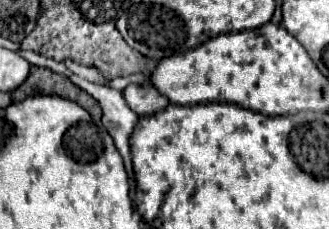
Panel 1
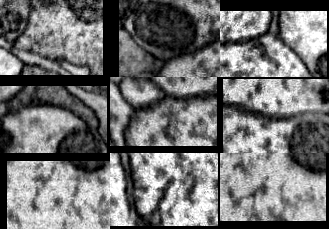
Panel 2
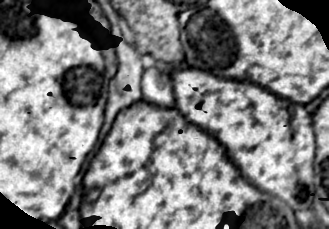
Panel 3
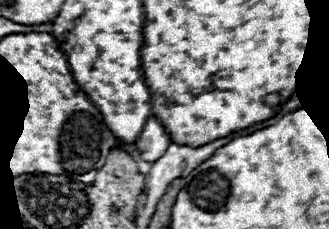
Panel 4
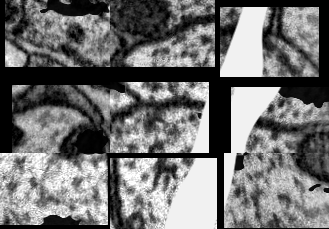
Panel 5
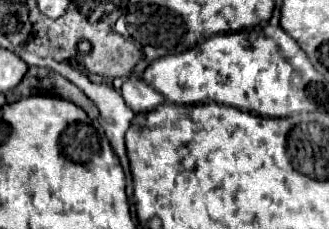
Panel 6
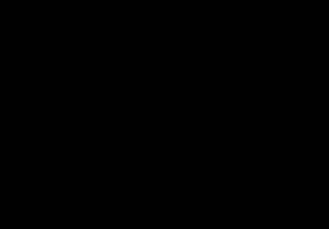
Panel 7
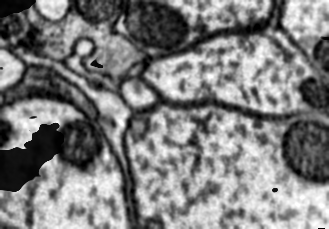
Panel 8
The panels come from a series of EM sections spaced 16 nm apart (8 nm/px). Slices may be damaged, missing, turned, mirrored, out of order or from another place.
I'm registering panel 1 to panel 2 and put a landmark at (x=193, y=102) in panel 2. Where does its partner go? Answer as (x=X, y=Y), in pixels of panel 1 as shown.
(x=196, y=109)

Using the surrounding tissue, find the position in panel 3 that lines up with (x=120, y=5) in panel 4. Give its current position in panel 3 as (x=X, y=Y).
(x=269, y=170)

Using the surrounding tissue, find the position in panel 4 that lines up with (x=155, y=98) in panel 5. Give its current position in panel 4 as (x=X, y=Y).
(x=144, y=99)

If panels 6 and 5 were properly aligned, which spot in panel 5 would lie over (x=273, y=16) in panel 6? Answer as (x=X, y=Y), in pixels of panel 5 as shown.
(x=272, y=24)

